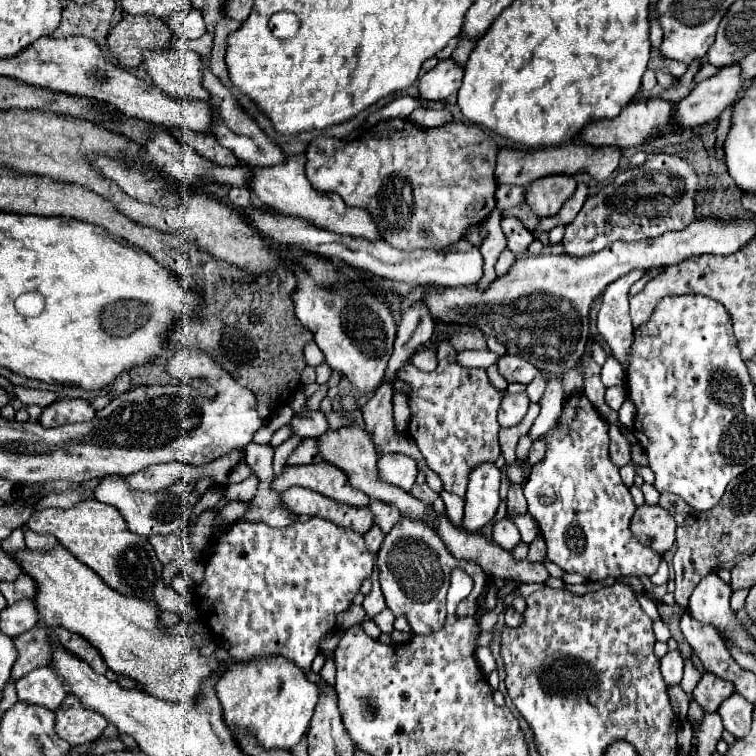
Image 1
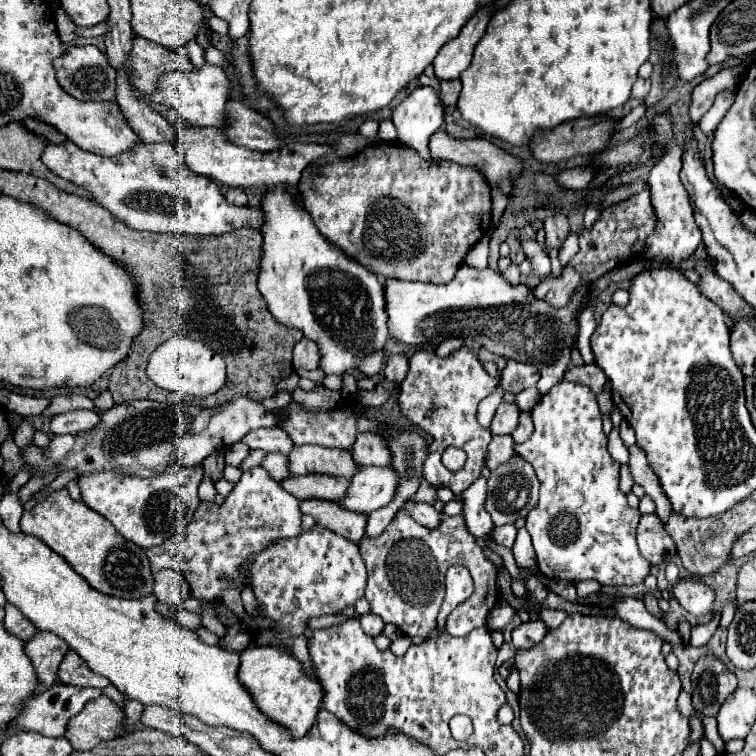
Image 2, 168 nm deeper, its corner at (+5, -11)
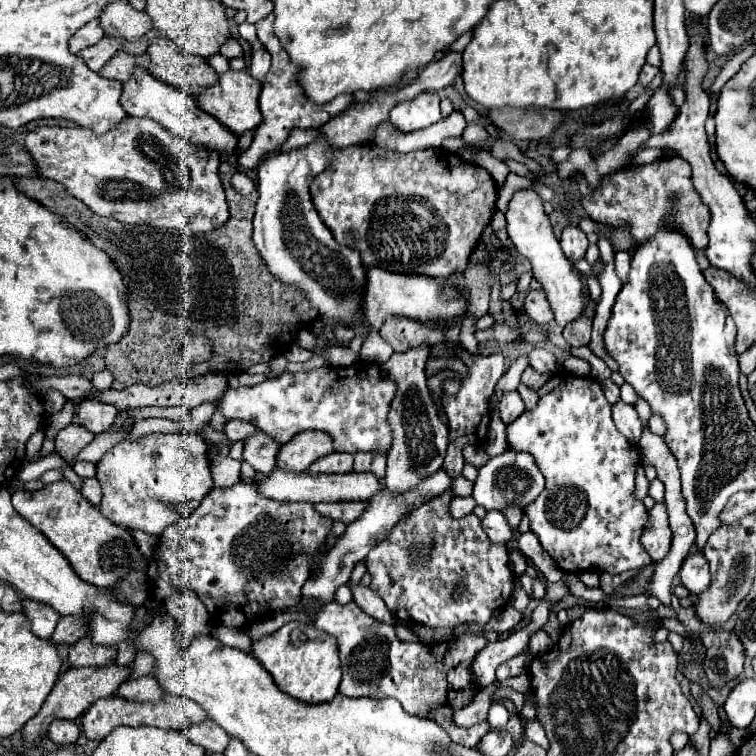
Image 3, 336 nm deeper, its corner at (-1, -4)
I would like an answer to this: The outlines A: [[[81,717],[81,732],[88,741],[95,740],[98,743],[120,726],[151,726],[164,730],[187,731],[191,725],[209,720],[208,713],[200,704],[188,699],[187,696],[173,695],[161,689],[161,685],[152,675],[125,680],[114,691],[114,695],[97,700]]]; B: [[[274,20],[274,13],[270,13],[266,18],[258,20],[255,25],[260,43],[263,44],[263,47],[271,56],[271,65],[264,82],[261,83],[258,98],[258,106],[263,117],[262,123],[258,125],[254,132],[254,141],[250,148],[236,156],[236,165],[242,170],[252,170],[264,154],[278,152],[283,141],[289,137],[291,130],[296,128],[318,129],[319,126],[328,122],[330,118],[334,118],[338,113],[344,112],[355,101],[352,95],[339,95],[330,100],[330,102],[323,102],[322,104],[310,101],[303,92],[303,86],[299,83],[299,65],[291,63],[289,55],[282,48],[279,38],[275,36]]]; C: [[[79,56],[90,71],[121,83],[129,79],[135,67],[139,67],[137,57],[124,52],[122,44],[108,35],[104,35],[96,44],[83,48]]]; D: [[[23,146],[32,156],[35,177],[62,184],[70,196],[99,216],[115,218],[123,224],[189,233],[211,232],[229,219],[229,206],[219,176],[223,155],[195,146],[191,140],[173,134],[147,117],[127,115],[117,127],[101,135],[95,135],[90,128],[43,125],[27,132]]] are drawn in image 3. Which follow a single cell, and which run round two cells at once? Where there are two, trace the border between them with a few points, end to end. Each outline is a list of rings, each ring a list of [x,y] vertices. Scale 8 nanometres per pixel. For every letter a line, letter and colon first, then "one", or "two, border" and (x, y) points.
A: two, border (162, 689), (161, 697), (156, 702), (134, 701), (113, 695)
B: one
C: two, border (121, 50), (108, 61), (96, 72)
D: one

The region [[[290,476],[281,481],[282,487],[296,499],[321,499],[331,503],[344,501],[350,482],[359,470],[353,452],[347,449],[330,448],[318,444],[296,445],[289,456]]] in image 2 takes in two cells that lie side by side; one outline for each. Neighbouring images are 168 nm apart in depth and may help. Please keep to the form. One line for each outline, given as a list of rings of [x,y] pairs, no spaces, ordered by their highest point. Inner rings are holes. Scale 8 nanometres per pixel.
[[[318,444],[296,445],[289,456],[290,476],[313,473],[343,477],[351,481],[359,470],[353,452]]]
[[[313,473],[289,476],[281,481],[281,485],[290,495],[296,496],[300,502],[308,499],[321,499],[341,504],[350,488],[350,482],[343,477]]]

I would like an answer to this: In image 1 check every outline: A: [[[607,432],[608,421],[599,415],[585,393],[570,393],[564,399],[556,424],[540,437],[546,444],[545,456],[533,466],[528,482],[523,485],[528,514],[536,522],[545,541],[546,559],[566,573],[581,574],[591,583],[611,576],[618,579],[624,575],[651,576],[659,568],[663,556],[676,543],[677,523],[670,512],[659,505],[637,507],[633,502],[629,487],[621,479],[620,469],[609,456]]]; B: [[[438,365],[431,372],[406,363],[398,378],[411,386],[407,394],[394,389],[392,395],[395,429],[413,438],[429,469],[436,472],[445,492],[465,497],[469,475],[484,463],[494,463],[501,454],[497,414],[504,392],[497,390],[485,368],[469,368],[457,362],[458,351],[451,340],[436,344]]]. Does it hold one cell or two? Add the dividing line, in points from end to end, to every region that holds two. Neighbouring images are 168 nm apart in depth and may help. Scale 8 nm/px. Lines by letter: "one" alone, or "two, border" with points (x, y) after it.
A: two, border (638, 507), (630, 519), (629, 527), (632, 535), (662, 557)
B: two, border (408, 397), (409, 419), (406, 432)

